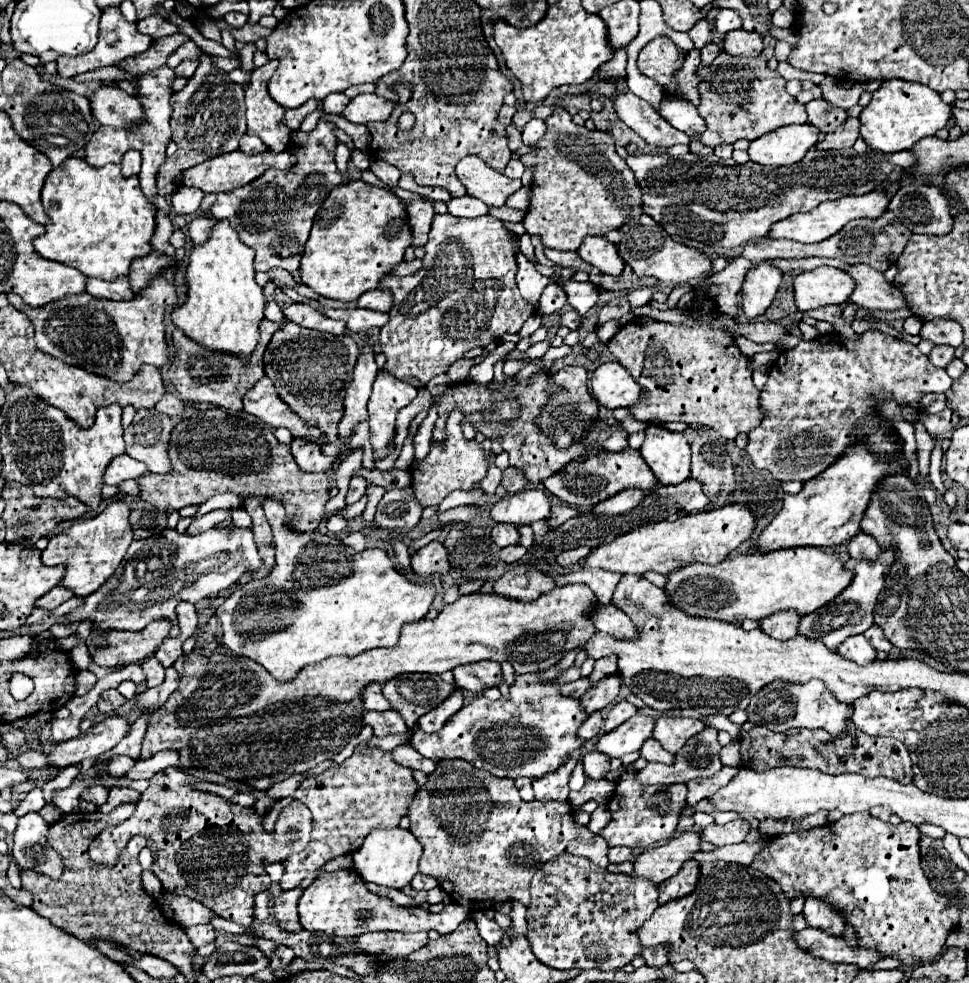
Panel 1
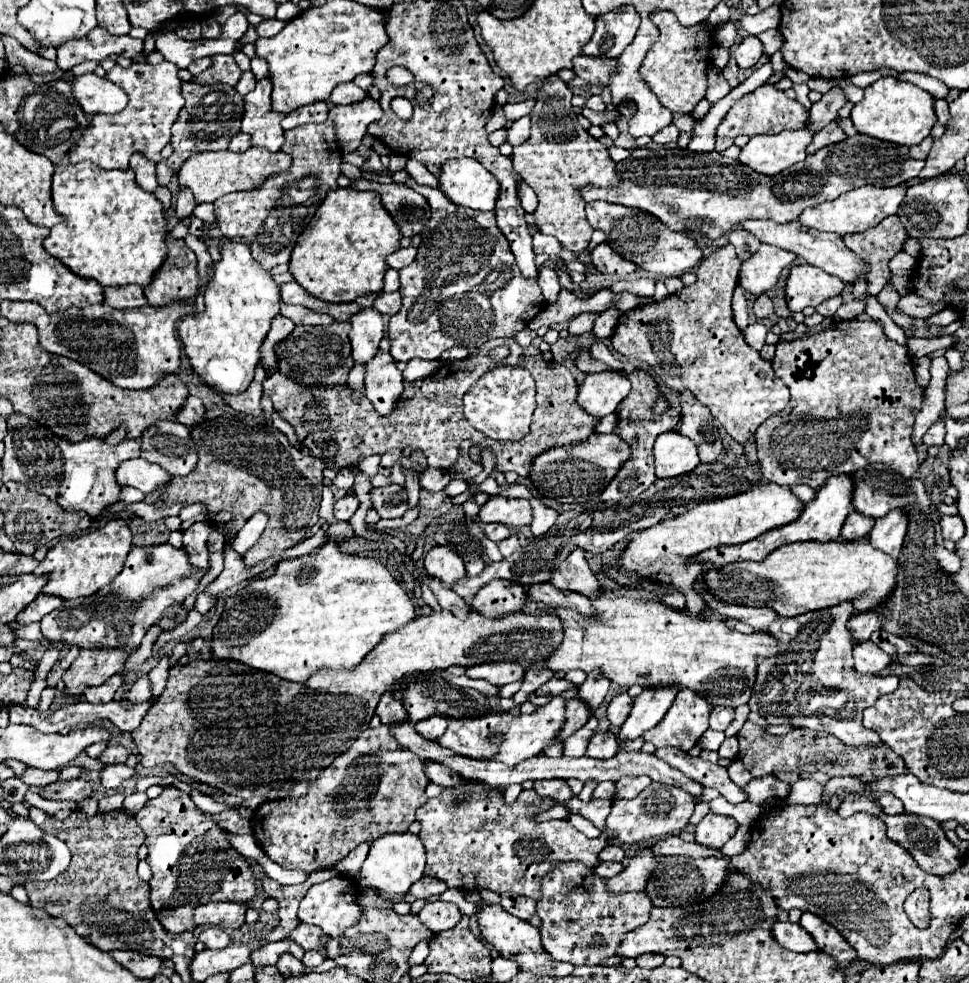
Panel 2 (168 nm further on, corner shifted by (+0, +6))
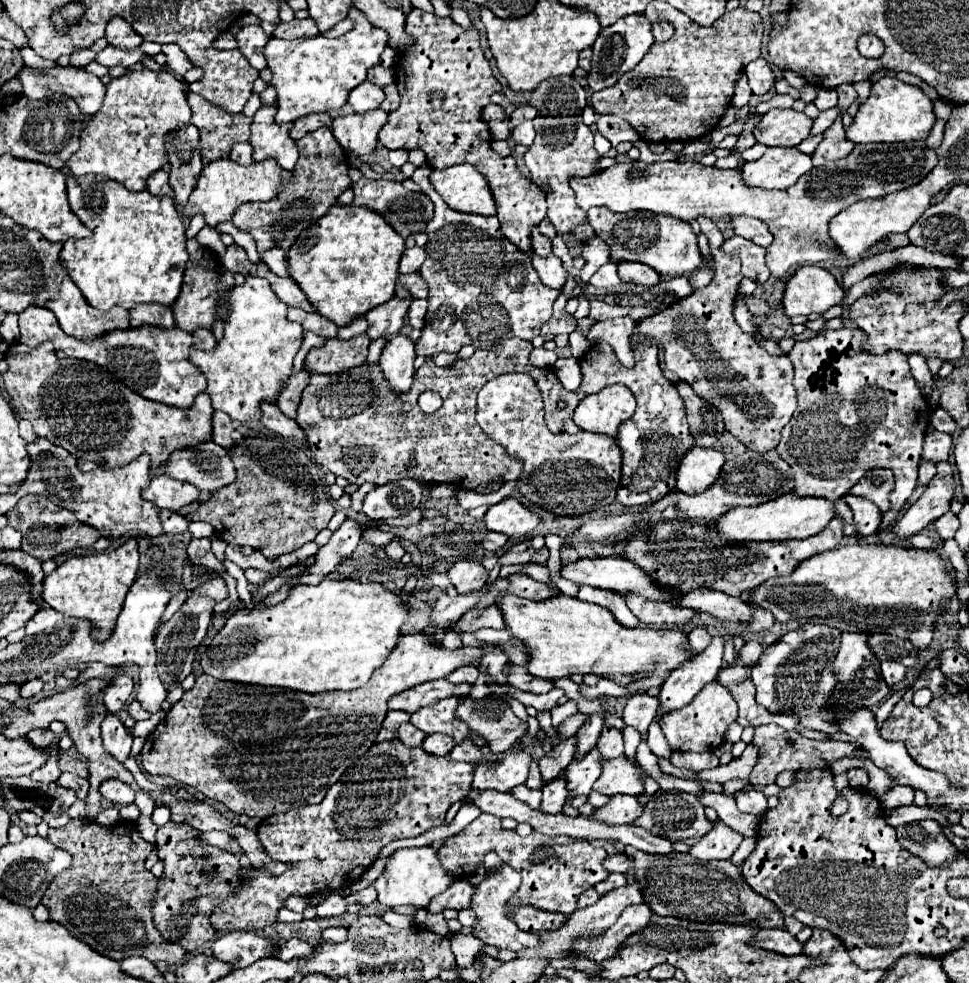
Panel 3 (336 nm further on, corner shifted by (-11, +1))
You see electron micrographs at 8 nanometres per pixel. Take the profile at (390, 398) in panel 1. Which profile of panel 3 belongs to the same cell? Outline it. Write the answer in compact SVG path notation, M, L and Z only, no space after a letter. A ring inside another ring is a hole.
M398 335L384 347L380 355L380 369L394 393L408 393L414 381L414 343L406 335Z

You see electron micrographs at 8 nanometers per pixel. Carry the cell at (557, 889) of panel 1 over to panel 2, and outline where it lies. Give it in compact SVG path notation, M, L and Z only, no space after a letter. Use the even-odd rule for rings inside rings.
M569 862L569 864L555 866L555 870L549 876L545 876L541 892L543 892L543 898L537 902L537 914L543 920L543 928L541 928L543 948L555 960L571 962L573 966L599 964L601 960L613 956L617 946L621 944L623 936L627 932L635 930L637 926L645 924L649 920L649 912L653 908L651 900L647 898L645 892L629 892L629 894L617 894L617 896L609 894L605 890L605 880L593 876L593 872L589 872L589 868L583 866L581 862Z

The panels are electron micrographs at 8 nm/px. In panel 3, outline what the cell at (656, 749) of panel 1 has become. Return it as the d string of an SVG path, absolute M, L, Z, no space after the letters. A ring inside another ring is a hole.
M740 789L740 791L734 793L734 801L736 801L736 805L738 805L738 809L742 813L752 813L752 815L758 815L758 817L762 817L766 813L766 809L768 809L766 807L766 797L760 791Z

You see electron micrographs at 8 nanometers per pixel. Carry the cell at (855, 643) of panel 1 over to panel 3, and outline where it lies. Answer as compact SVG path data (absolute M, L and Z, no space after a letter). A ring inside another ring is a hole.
M882 661L880 671L882 671L882 677L884 677L886 685L894 687L898 681L902 681L906 677L908 669L904 665L900 665L898 661Z

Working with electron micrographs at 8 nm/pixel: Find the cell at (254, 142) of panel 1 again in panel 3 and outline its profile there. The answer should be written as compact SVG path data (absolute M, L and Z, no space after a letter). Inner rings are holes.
M236 143L230 151L230 159L234 159L240 165L252 165L252 145L250 143Z

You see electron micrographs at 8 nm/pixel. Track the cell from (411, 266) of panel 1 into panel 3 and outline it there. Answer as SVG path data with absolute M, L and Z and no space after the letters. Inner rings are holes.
M422 247L406 249L400 259L400 273L416 273L420 269L420 265L424 263L424 259L426 259L426 253Z

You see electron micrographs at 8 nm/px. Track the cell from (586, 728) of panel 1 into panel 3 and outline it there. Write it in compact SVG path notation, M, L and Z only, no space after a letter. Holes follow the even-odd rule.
M592 747L584 757L572 759L572 763L566 767L566 783L568 783L568 795L588 795L592 791L594 781L600 777L602 771L602 755L598 747Z

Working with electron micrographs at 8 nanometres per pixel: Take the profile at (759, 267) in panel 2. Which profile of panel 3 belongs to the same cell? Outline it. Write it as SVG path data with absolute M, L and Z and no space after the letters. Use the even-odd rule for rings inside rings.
M922 141L912 143L872 143L856 145L854 151L824 167L812 167L796 185L784 191L768 191L762 187L748 187L738 169L706 167L698 161L666 161L642 163L628 161L604 169L596 177L572 179L578 205L588 211L590 207L608 207L610 211L644 209L664 213L680 221L692 223L700 217L720 221L738 215L748 215L764 221L774 233L774 243L766 249L766 265L770 273L780 279L792 265L808 265L810 261L826 261L832 257L828 245L820 237L828 237L828 219L860 199L882 197L920 183L938 163L938 157Z

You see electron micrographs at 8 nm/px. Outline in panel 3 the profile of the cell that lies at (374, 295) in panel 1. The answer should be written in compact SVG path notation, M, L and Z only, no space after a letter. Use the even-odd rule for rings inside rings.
M412 299L410 301L410 307L408 307L408 319L410 319L410 325L414 329L422 329L424 325L424 315L426 315L426 299Z

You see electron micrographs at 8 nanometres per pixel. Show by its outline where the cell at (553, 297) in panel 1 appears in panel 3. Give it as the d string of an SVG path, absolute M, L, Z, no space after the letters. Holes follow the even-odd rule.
M548 255L548 257L536 257L532 259L532 265L536 267L542 283L550 289L562 289L562 285L568 279L568 273L562 267L562 261L556 255Z

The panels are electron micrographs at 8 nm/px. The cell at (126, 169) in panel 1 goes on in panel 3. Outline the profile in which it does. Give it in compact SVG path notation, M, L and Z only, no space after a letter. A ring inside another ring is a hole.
M156 171L148 177L148 191L152 195L170 195L172 197L172 187L168 185L168 173L166 171Z

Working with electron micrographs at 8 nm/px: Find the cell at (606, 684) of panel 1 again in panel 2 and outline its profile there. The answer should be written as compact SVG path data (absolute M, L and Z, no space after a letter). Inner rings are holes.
M579 698L569 700L567 702L567 712L565 712L565 726L561 726L559 742L569 738L569 734L575 734L581 726L585 726L587 720L589 720L589 708Z

